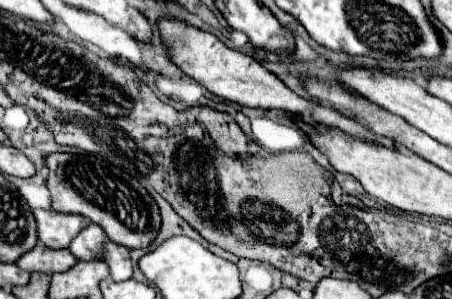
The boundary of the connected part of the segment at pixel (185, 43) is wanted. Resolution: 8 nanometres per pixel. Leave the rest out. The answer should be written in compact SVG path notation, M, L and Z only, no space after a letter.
M162 18L160 20L160 32L162 32L162 40L168 46L170 58L172 62L188 76L192 76L196 82L200 82L204 88L208 88L212 94L240 104L240 106L250 106L250 108L264 108L264 110L284 110L288 114L294 116L302 116L304 112L310 112L314 122L338 128L358 140L364 142L378 142L380 146L394 146L394 142L386 140L386 138L374 138L374 134L370 134L370 130L366 130L366 126L362 126L360 122L354 122L354 118L348 118L344 114L340 114L334 108L326 108L314 100L302 98L298 94L294 94L276 74L272 74L270 70L266 70L262 64L258 64L254 58L228 48L222 40L218 40L214 34L196 30L192 26L186 26L180 20L168 20Z

